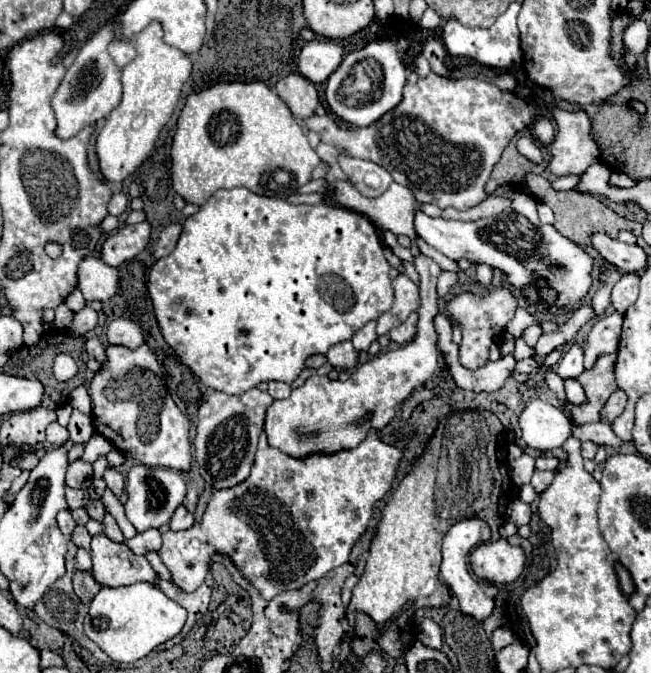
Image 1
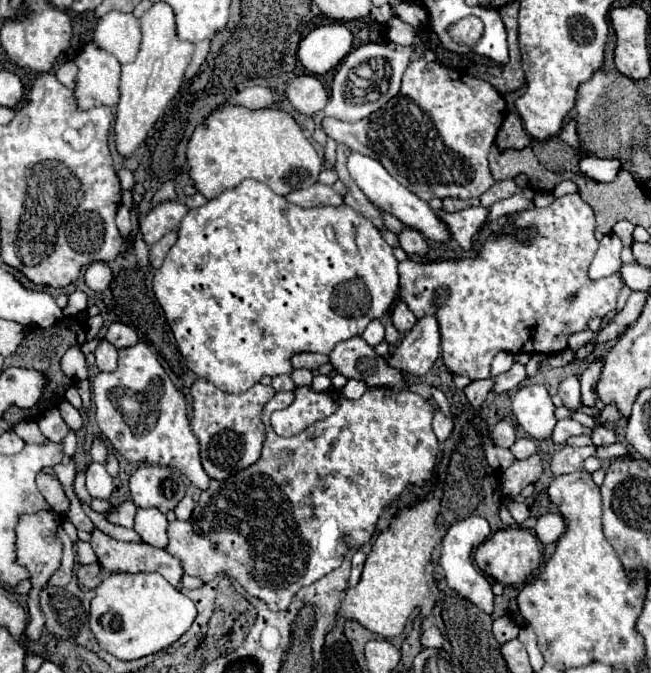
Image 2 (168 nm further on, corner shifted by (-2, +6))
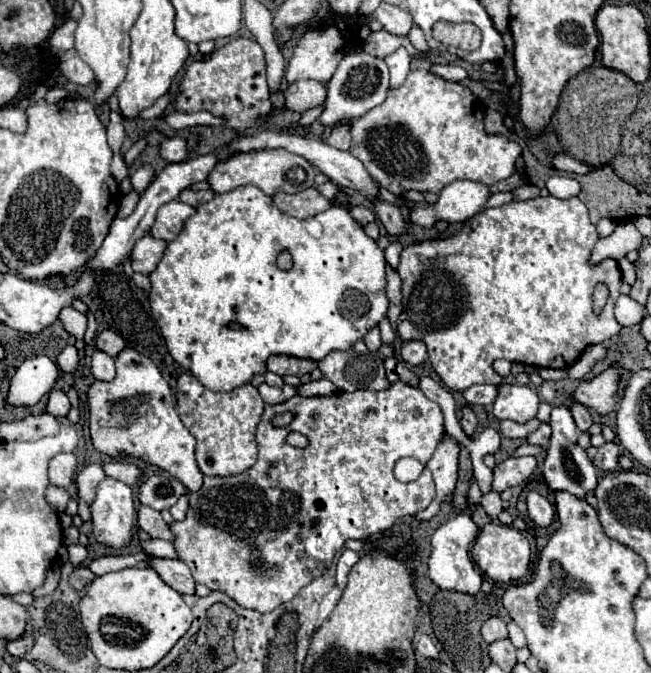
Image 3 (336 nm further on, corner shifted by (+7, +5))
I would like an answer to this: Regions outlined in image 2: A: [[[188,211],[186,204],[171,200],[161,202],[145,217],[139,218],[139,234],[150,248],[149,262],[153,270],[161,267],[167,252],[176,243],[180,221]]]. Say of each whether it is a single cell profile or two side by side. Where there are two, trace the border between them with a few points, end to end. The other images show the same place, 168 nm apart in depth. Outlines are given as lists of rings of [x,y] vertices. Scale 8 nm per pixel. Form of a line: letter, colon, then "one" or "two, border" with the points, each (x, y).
A: two, border (177, 230), (170, 230), (163, 234), (149, 247)

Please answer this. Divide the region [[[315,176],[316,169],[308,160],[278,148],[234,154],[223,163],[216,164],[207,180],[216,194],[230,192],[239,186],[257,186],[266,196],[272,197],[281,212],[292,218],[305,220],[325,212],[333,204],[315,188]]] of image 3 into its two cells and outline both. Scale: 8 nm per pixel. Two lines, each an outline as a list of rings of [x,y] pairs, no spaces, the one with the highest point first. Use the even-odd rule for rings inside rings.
[[[278,148],[238,153],[230,156],[223,163],[216,164],[207,180],[216,194],[230,192],[239,186],[257,186],[268,197],[274,194],[297,194],[306,188],[315,187],[316,169],[308,160]]]
[[[315,187],[306,188],[297,194],[274,194],[272,200],[281,212],[300,220],[325,212],[333,204],[324,198]]]

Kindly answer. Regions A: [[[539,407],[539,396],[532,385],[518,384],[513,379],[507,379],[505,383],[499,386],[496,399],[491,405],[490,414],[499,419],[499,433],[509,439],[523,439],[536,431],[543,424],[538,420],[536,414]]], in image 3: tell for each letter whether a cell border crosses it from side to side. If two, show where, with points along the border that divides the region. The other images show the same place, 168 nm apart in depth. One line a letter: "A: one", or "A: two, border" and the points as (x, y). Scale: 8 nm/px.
A: two, border (534, 418), (532, 417), (528, 421), (521, 423), (511, 419), (499, 421)

